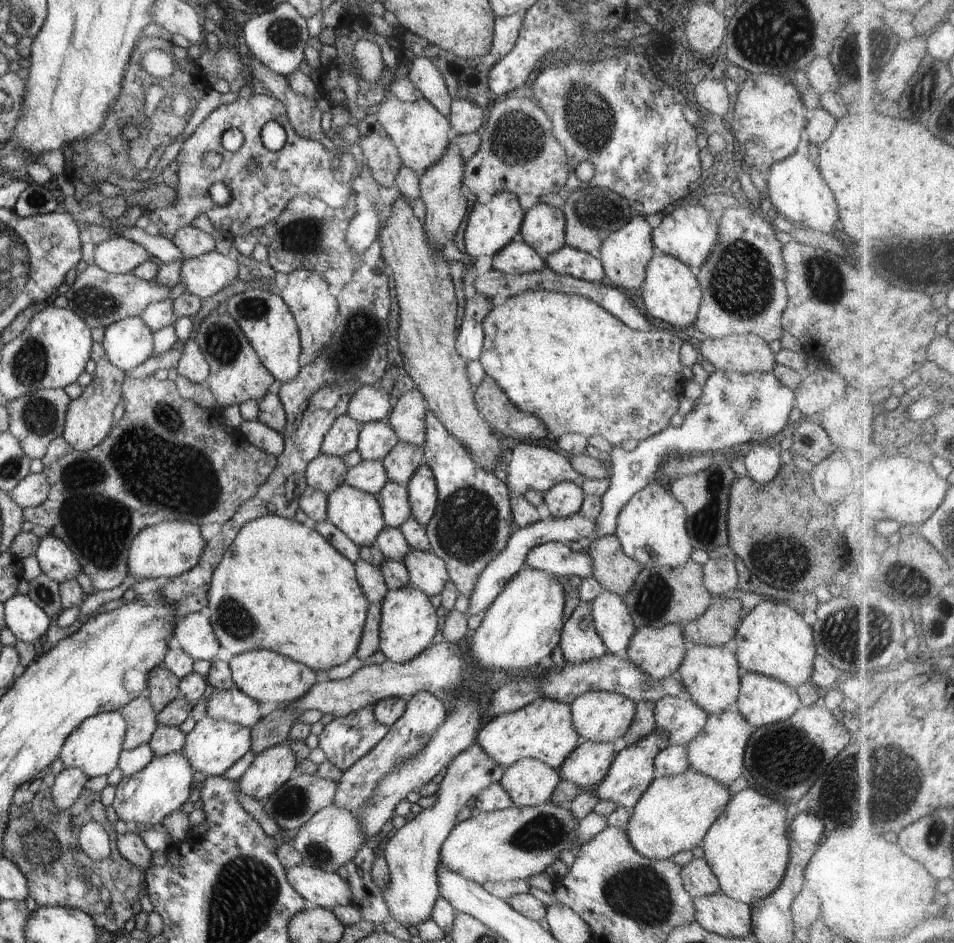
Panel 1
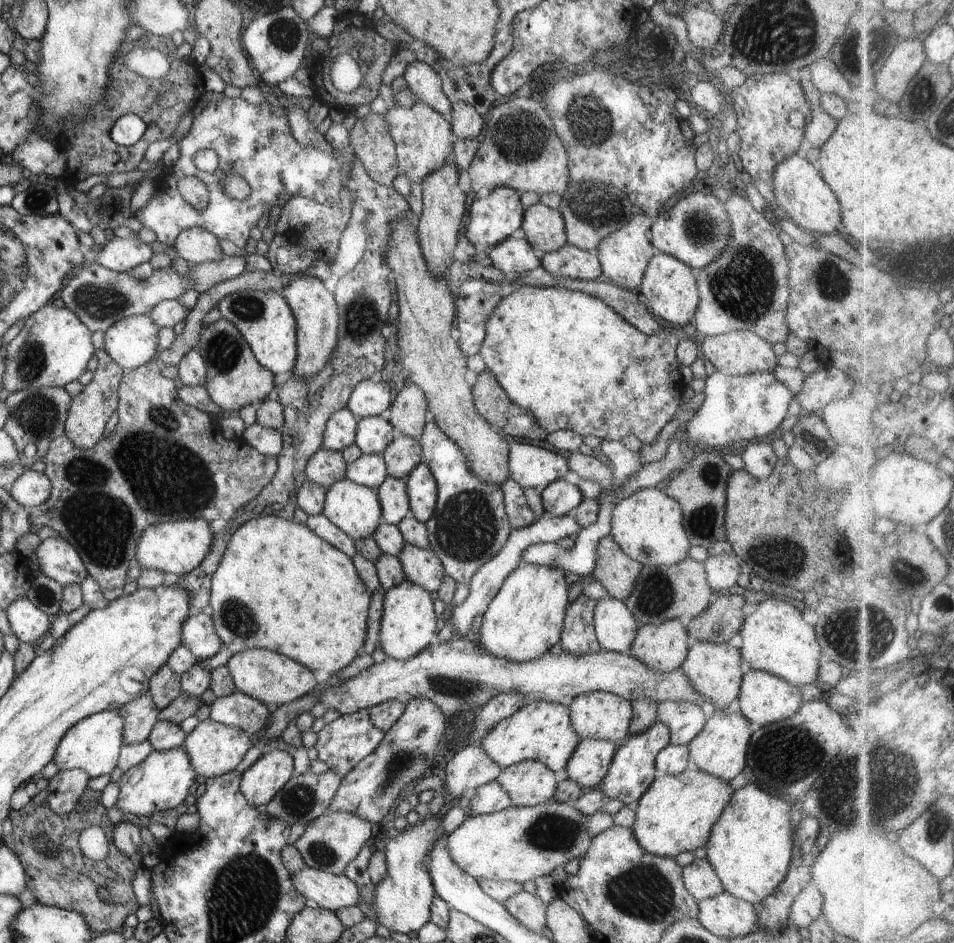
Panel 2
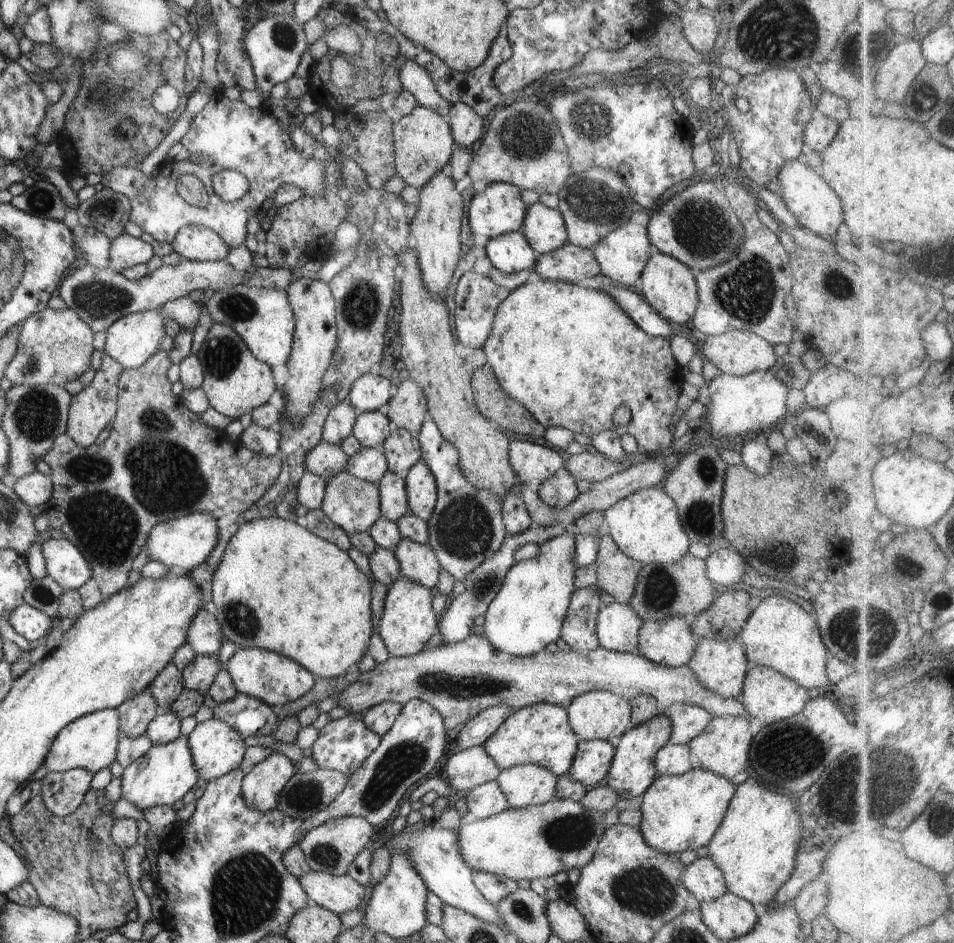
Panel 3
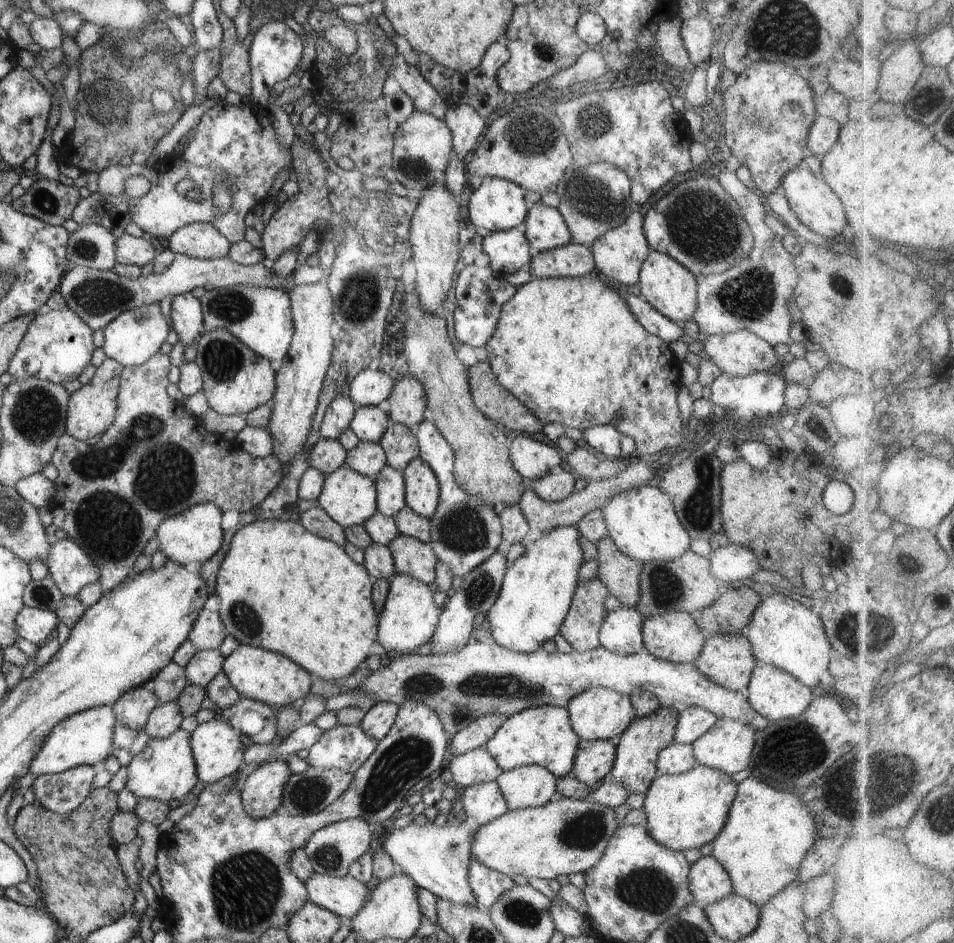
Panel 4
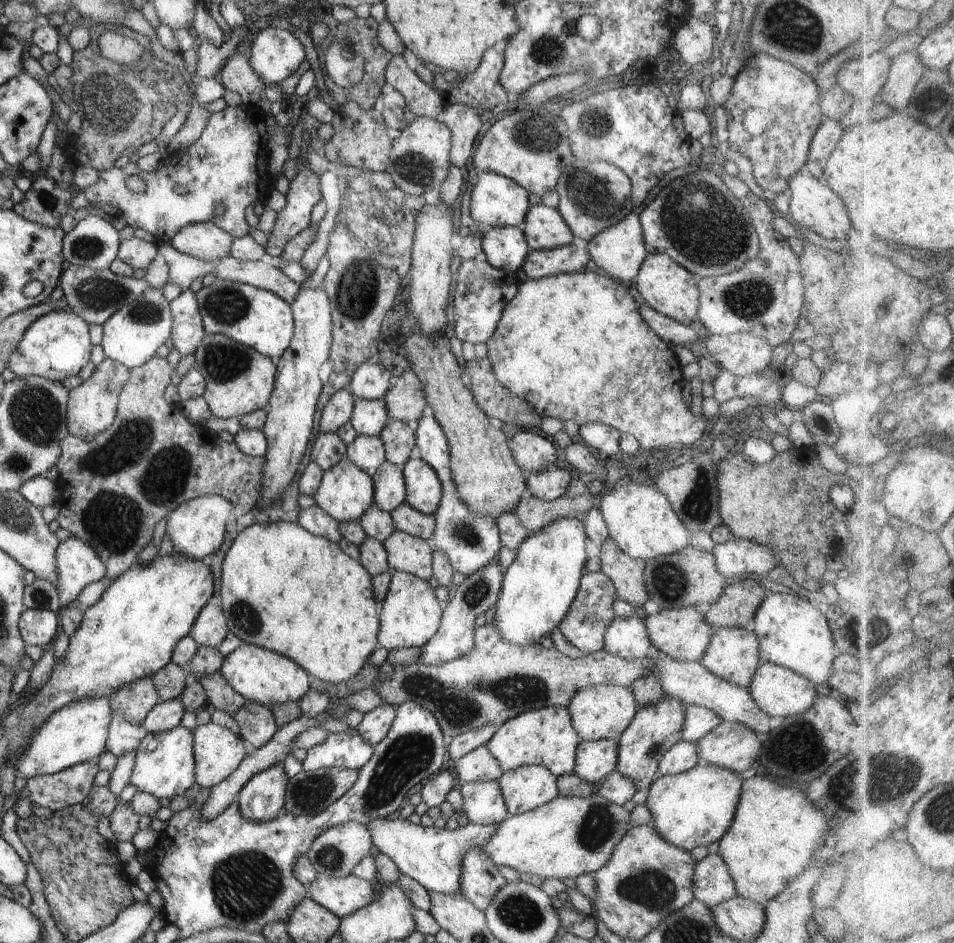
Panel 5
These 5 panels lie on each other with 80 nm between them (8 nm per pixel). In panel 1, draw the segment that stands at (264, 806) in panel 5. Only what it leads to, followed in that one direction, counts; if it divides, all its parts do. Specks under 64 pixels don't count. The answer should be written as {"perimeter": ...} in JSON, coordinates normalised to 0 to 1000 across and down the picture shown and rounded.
{"perimeter":[[[302,787],[289,790],[267,802],[266,808],[249,828],[249,838],[275,850],[304,827],[311,810]]]}

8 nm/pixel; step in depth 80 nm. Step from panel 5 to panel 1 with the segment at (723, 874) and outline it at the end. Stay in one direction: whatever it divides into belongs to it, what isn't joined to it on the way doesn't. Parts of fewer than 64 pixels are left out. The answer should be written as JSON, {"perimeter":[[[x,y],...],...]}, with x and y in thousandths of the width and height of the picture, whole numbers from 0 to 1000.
{"perimeter":[[[726,910],[714,920],[716,941],[724,951],[746,950],[756,942],[739,910]]]}

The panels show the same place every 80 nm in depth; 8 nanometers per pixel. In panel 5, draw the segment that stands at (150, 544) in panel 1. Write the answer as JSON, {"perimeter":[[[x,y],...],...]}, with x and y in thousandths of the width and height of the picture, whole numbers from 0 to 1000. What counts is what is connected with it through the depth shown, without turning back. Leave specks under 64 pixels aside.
{"perimeter":[[[216,525],[199,529],[184,538],[176,549],[174,565],[181,575],[183,585],[198,590],[200,593],[212,593],[231,581],[237,566],[237,556],[246,534],[233,525]]]}

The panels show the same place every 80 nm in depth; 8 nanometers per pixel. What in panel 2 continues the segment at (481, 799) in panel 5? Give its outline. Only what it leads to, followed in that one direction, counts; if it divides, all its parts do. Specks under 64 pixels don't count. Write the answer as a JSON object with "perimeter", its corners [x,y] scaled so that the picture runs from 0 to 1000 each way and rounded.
{"perimeter":[[[519,827],[505,832],[493,843],[493,864],[510,864],[537,855],[532,841]]]}

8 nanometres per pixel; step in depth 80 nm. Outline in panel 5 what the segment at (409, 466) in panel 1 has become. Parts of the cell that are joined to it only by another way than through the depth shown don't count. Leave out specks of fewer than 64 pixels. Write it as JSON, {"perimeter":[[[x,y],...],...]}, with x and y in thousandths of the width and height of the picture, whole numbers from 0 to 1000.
{"perimeter":[[[408,442],[397,463],[404,473],[405,489],[421,495],[435,483],[435,458],[427,449]]]}

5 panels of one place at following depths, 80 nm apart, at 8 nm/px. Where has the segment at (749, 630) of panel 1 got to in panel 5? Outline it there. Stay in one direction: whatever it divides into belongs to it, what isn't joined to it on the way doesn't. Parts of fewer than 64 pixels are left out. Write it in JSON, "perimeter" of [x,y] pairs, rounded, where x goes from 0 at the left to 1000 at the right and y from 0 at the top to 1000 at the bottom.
{"perimeter":[[[806,629],[794,645],[786,665],[796,679],[799,702],[827,708],[855,726],[867,725],[878,689],[864,647],[850,641],[849,634],[829,629]]]}

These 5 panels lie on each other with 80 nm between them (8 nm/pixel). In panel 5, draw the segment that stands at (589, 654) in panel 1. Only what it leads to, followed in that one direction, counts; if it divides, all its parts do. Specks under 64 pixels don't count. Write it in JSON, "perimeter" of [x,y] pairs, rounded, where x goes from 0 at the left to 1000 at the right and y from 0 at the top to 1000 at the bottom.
{"perimeter":[[[613,606],[606,628],[597,639],[593,653],[587,659],[585,666],[593,679],[612,691],[631,690],[634,684],[633,673],[637,663],[647,654],[642,646],[644,636],[648,635],[642,614],[633,607]]]}

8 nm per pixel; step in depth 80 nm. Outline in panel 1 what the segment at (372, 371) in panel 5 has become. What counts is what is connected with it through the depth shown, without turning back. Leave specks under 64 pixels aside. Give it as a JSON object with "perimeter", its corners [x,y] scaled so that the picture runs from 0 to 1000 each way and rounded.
{"perimeter":[[[382,408],[370,418],[364,431],[364,438],[378,451],[388,446],[400,446],[411,435],[413,420],[403,410]]]}

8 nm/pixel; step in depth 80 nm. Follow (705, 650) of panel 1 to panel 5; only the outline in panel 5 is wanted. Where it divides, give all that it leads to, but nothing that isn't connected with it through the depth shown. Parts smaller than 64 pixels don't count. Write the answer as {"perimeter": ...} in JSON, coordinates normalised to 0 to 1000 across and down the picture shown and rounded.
{"perimeter":[[[753,665],[746,670],[742,687],[734,702],[756,720],[784,730],[792,709],[799,703],[796,679],[787,665]]]}

